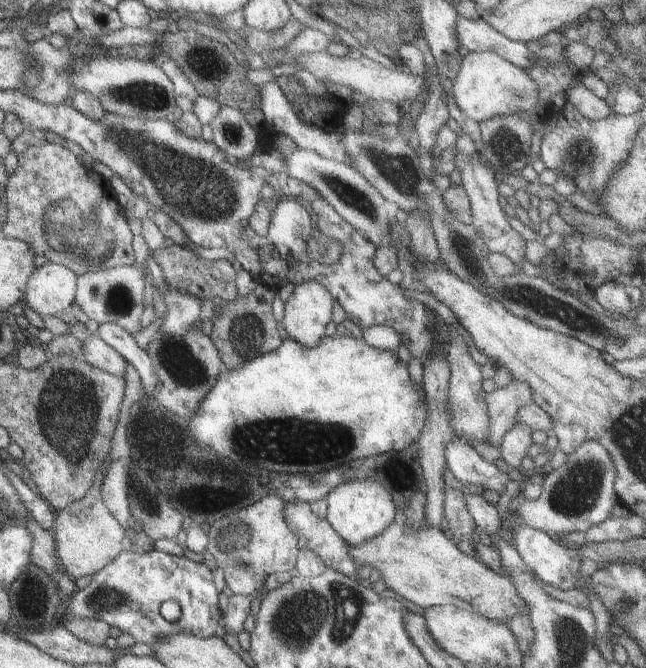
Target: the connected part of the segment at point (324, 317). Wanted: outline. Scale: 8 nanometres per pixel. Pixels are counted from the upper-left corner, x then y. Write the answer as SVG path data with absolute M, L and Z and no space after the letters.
M316 280L301 281L294 286L294 292L284 302L284 318L282 326L286 329L290 339L312 347L322 339L326 325L331 321L334 300L330 292Z

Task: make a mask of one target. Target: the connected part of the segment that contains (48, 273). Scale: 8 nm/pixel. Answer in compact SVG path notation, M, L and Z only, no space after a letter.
M48 262L31 275L23 298L40 316L52 317L69 311L75 302L76 288L77 275L72 270Z

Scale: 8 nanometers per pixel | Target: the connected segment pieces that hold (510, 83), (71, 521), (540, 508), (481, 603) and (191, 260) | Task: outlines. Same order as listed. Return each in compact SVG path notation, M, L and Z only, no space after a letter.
M489 51L474 52L463 57L456 77L452 79L452 100L468 119L478 123L497 115L510 115L518 111L525 117L533 117L533 108L537 105L537 85L525 74L524 69L514 66L499 55Z
M100 469L93 486L83 498L56 512L50 530L54 538L58 564L74 580L87 575L93 576L129 546L126 531L116 522L102 501L103 473Z
M589 441L581 445L575 452L568 455L568 460L557 468L549 468L544 475L542 494L536 500L528 500L520 493L514 500L511 515L523 526L541 531L558 539L573 531L588 531L592 526L602 523L612 515L614 505L619 502L613 483L615 482L615 467L608 452L599 443Z
M416 492L410 500L406 510L397 510L394 521L388 526L384 533L372 538L356 547L349 546L350 555L357 560L360 565L368 564L372 569L379 570L387 588L390 588L414 604L426 609L435 605L451 605L457 608L471 611L488 621L510 621L520 614L528 615L529 607L524 601L513 581L506 574L498 574L484 564L477 556L462 553L456 542L448 535L445 527L426 529L423 526L423 509L425 506L425 492Z
M162 246L152 252L154 261L162 269L166 284L177 290L200 297L202 301L213 299L222 302L237 298L236 271L228 260L205 260L186 246Z

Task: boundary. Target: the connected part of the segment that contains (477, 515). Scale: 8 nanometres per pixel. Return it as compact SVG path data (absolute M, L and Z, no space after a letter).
M462 487L458 490L463 494L468 513L472 516L476 527L493 538L496 537L496 533L505 522L498 517L495 506L487 502L482 495L474 496L474 494L468 494L468 492L465 494Z

